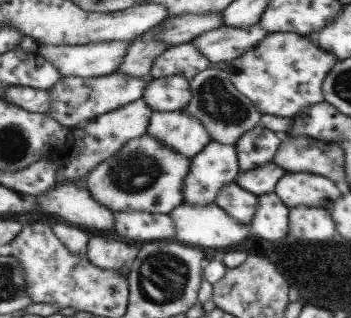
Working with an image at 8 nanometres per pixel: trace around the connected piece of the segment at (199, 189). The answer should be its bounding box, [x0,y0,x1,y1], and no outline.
[184,140,240,203]

